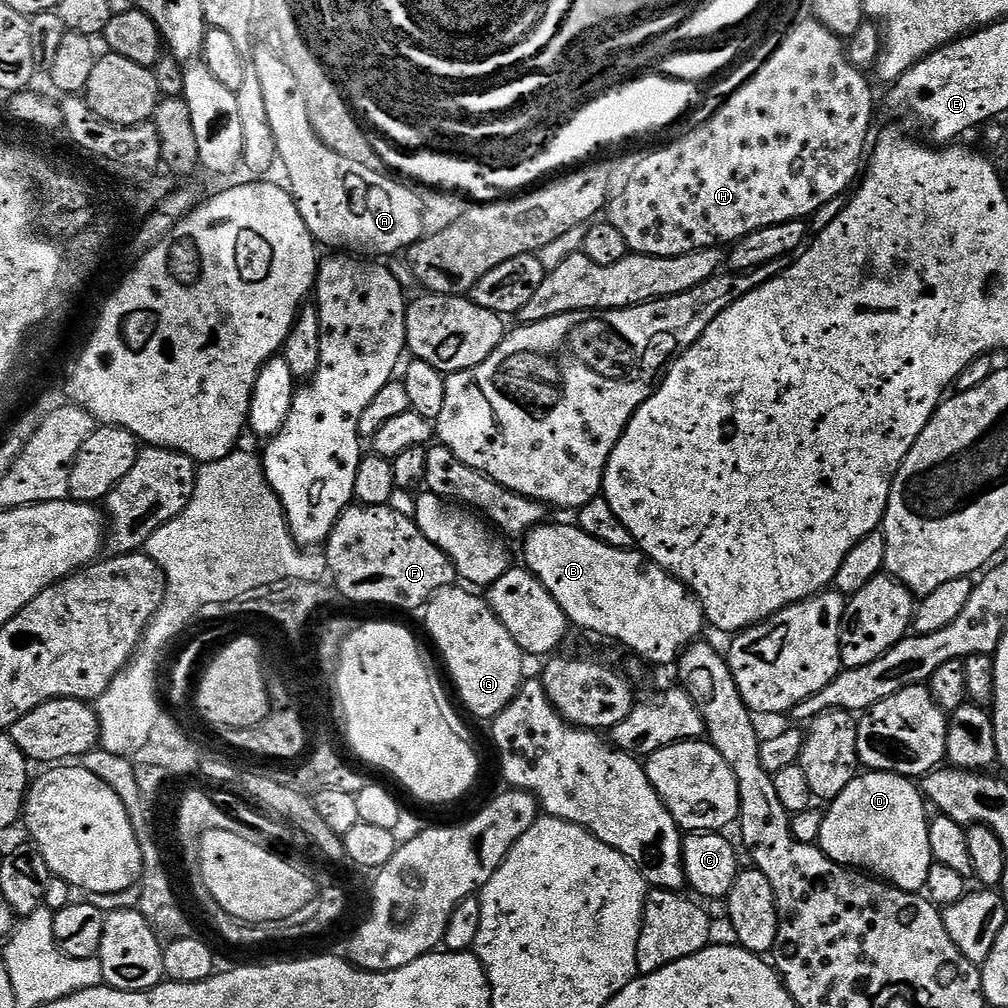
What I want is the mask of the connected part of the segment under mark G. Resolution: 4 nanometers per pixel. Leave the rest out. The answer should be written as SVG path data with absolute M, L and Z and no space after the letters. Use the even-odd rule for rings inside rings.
M464 586L438 590L422 609L424 624L456 683L460 700L476 716L497 716L516 697L526 679L526 657L510 638L510 630L492 613L483 595L475 596Z

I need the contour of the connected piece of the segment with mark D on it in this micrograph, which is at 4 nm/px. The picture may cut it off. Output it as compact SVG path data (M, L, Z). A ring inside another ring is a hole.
M868 770L857 774L854 782L850 782L850 786L846 786L846 790L842 790L842 794L838 794L838 798L827 805L818 847L836 864L859 870L875 879L883 880L885 884L892 884L895 888L923 893L926 874L930 874L930 866L934 863L928 829L930 812L921 789L912 784L915 783L909 777L893 772Z

